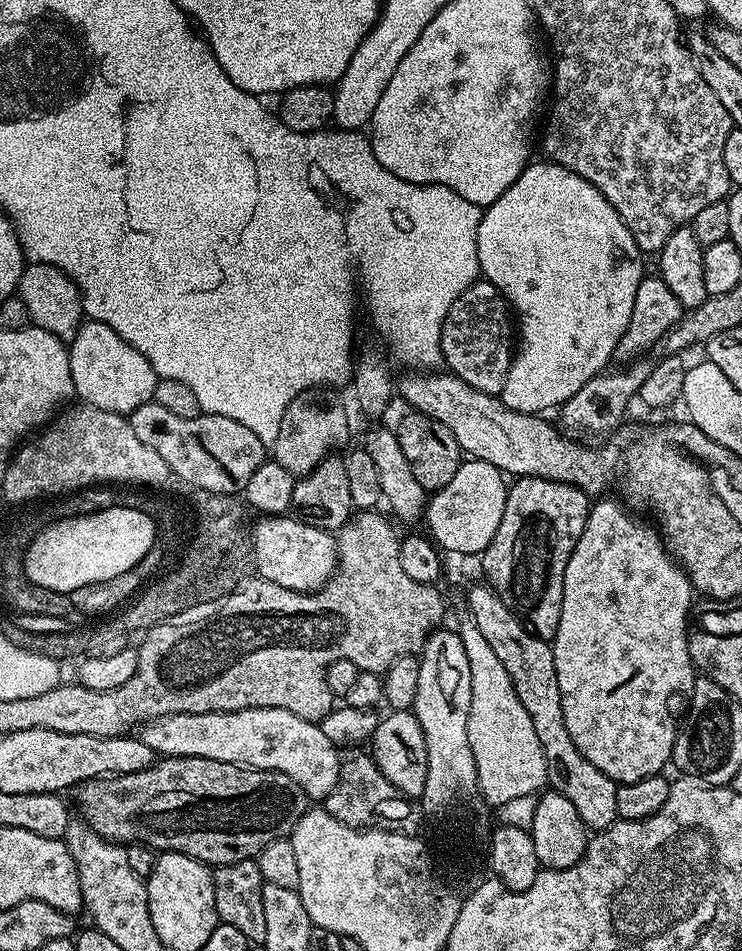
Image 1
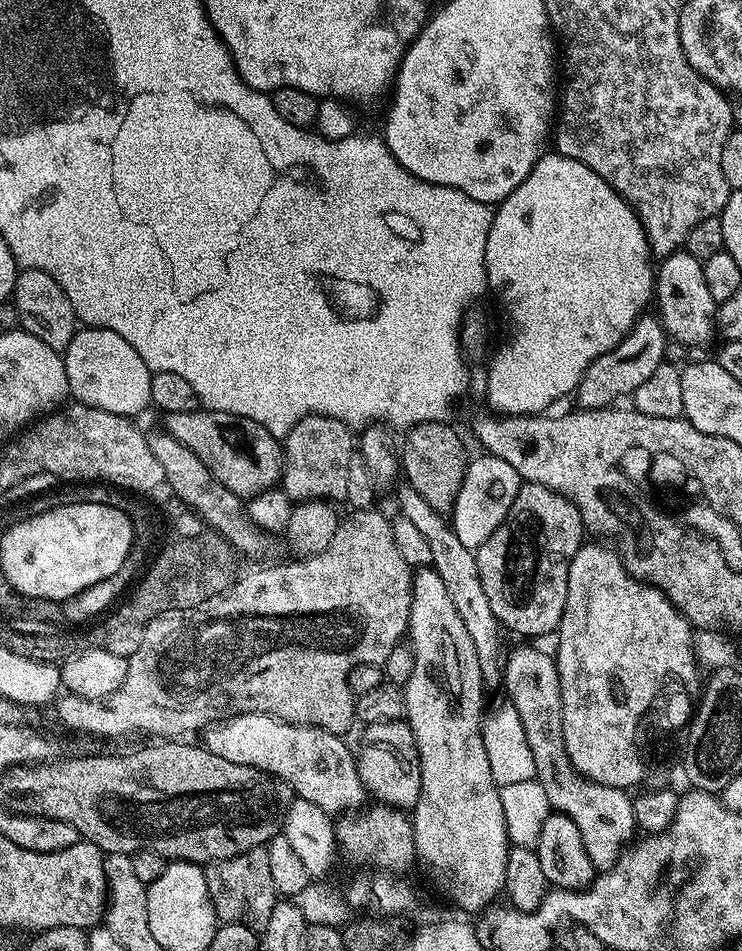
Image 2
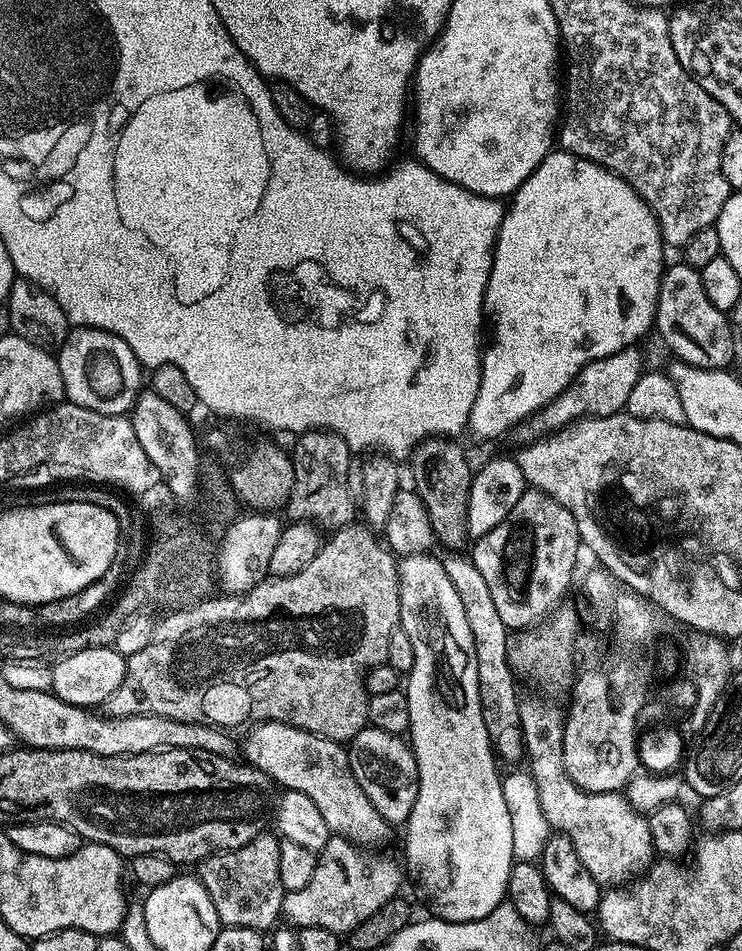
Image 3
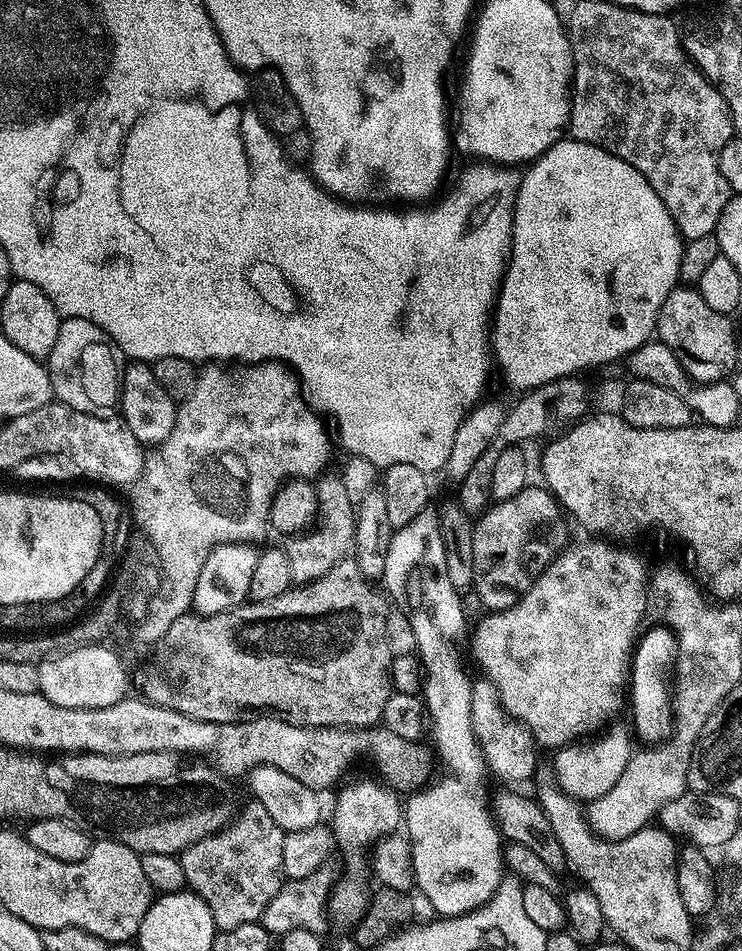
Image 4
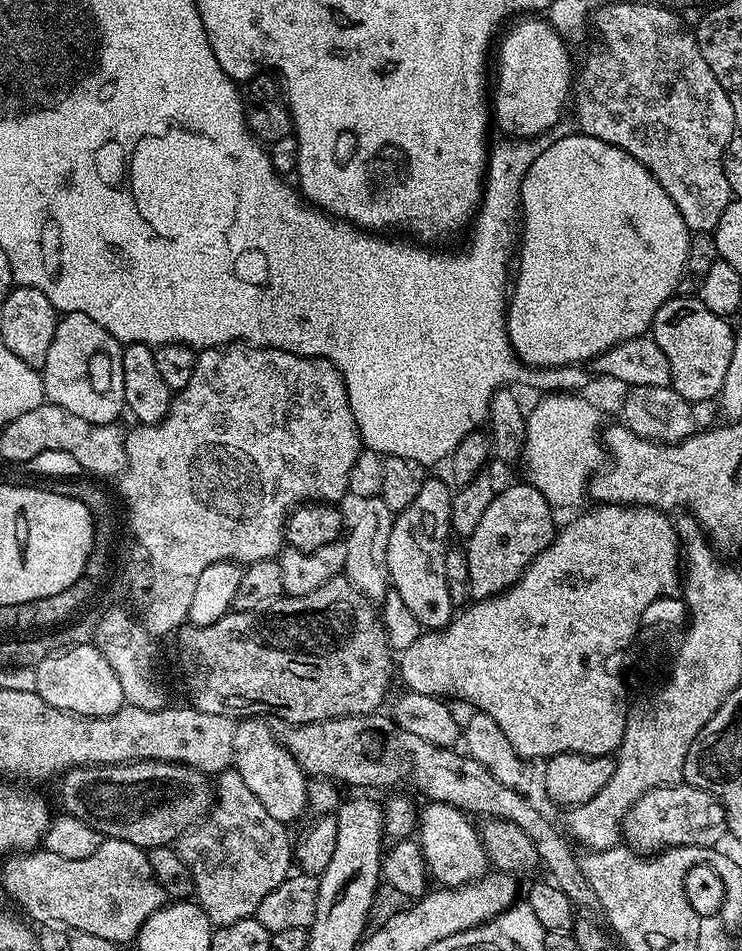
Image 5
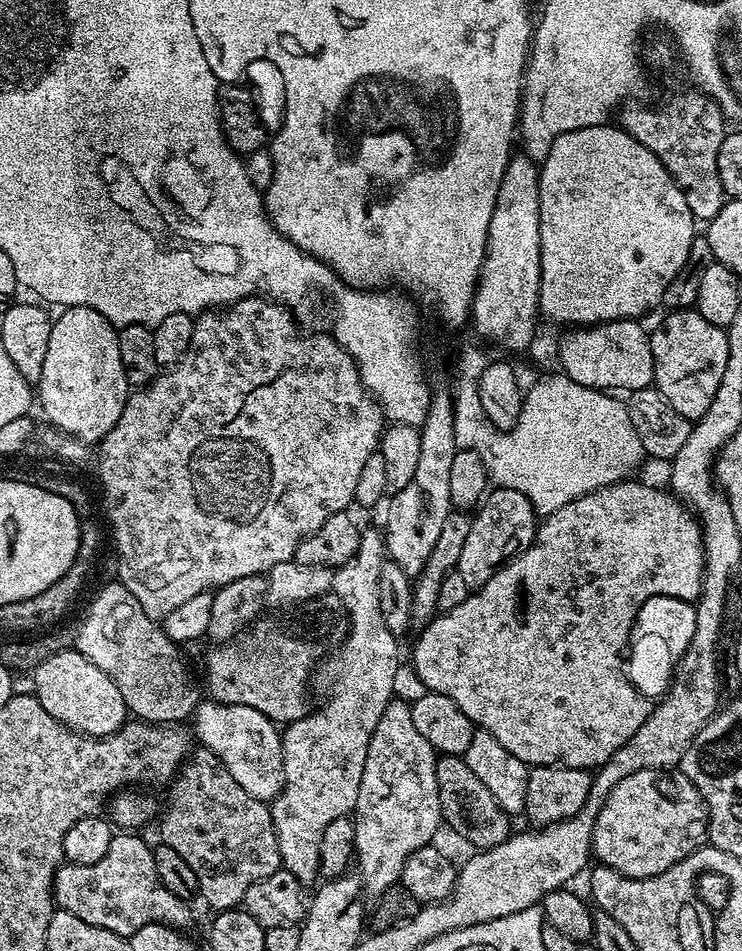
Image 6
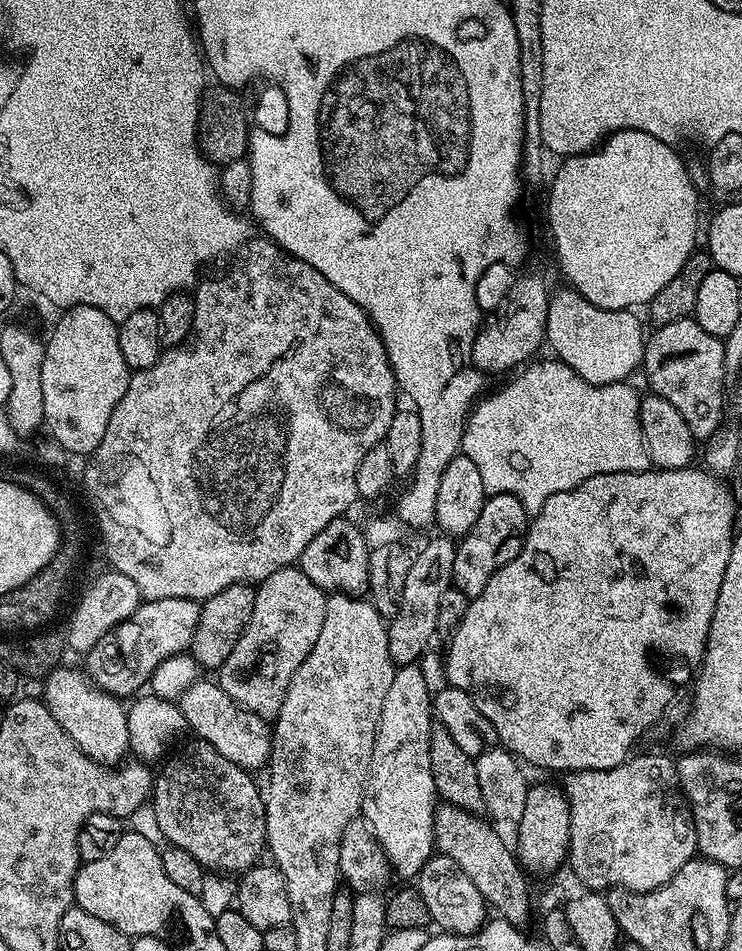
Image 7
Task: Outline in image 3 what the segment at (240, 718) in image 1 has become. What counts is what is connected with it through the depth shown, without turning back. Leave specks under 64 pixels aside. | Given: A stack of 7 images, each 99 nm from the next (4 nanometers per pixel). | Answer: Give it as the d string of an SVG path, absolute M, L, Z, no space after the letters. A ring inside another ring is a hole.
M273 720L257 723L252 730L246 744L248 748L248 757L246 758L251 767L267 774L281 789L306 794L306 798L310 798L310 802L314 802L314 806L318 806L331 835L346 838L361 850L382 850L378 848L384 848L391 842L392 832L394 832L393 825L388 824L386 818L382 818L382 814L378 814L378 810L374 810L370 798L366 798L366 794L362 794L362 786L358 786L358 782L350 770L348 749L341 741L315 736L313 732Z

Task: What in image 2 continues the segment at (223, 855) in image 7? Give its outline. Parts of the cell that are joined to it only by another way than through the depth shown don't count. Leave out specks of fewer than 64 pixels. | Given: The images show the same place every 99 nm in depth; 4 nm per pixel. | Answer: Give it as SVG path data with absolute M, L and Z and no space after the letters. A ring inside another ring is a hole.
M267 847L246 850L234 858L215 860L213 864L203 865L206 878L206 890L210 890L210 902L216 911L217 921L226 924L237 924L252 928L257 934L263 933L266 922L270 922L270 910L274 910L278 899L274 890L274 881L270 875L270 854Z

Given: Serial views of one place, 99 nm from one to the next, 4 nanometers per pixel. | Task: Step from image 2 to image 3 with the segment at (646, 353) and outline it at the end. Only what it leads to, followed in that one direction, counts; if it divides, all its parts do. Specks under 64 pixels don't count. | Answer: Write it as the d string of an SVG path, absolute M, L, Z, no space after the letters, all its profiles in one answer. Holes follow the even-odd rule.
M639 347L623 348L618 354L610 354L606 358L598 358L590 362L578 373L553 400L537 409L532 416L521 420L510 430L510 437L516 446L533 444L560 428L566 428L576 421L590 416L613 416L615 412L627 409L630 390L634 390L634 382L638 382L640 373L645 371L646 364L640 357Z

